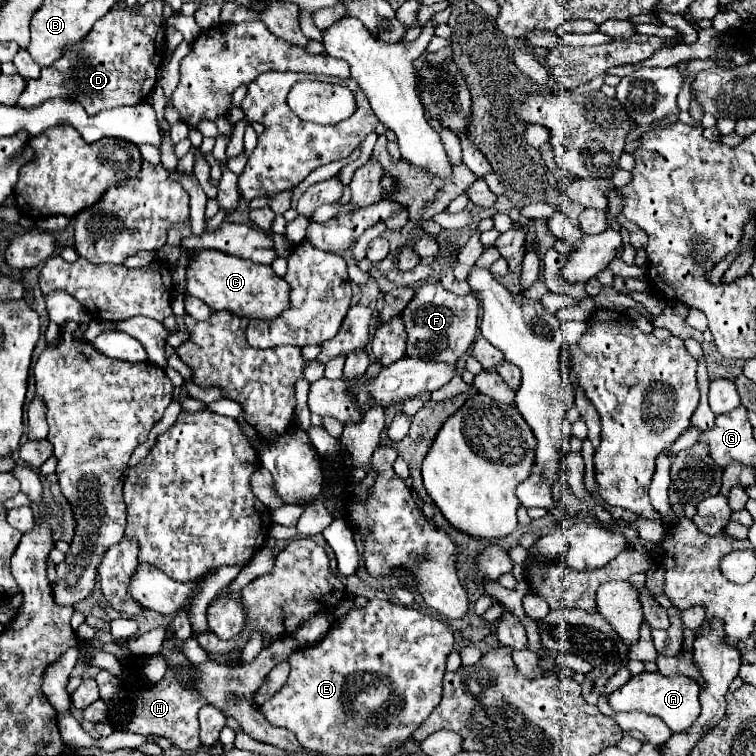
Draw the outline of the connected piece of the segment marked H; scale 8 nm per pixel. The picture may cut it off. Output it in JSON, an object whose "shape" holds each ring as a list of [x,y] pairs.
{"shape":[[[178,612],[166,628],[172,628],[172,636],[164,638],[162,650],[158,654],[164,656],[168,670],[166,670],[164,678],[156,684],[136,682],[136,688],[134,688],[136,698],[134,698],[134,704],[132,704],[132,710],[130,710],[132,720],[122,730],[132,732],[132,734],[140,734],[140,736],[158,734],[158,736],[164,736],[164,738],[170,738],[174,742],[174,746],[188,750],[188,752],[194,752],[202,746],[200,740],[198,740],[198,710],[202,706],[206,706],[208,700],[202,694],[196,692],[192,664],[184,656],[184,652],[180,650],[186,644],[186,640],[192,636],[190,620],[188,620],[186,612]]]}

